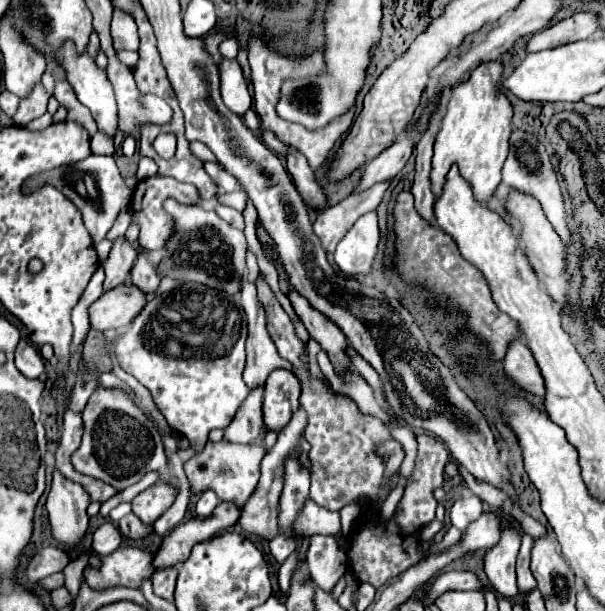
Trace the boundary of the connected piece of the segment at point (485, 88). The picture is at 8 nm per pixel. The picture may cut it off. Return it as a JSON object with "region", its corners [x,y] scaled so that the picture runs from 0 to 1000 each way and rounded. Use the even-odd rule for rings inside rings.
{"region":[[[813,100],[787,110],[770,136],[750,142],[747,159],[737,172],[727,214],[717,231],[717,260],[711,280],[711,303],[717,322],[731,319],[737,283],[747,270],[757,270],[760,286],[777,300],[783,326],[790,332],[803,332],[817,319],[830,293],[826,280],[840,254],[840,227],[846,214],[846,172],[826,146],[826,129],[830,106]]]}

